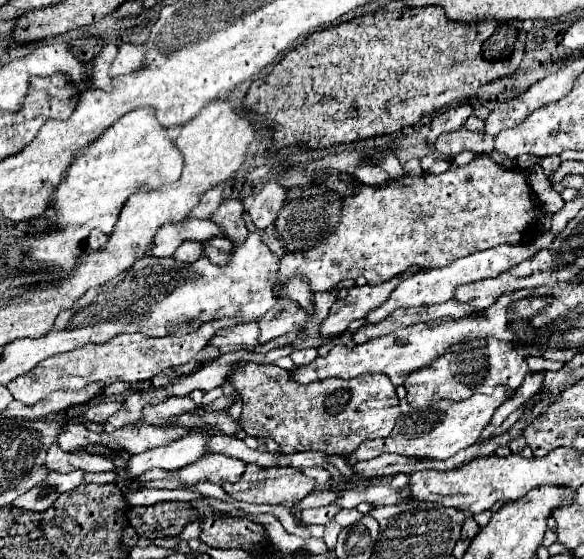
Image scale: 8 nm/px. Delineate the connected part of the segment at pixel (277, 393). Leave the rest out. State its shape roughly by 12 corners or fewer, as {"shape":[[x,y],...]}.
{"shape":[[243,363],[241,427],[285,453],[351,455],[387,437],[387,375],[295,383]]}

